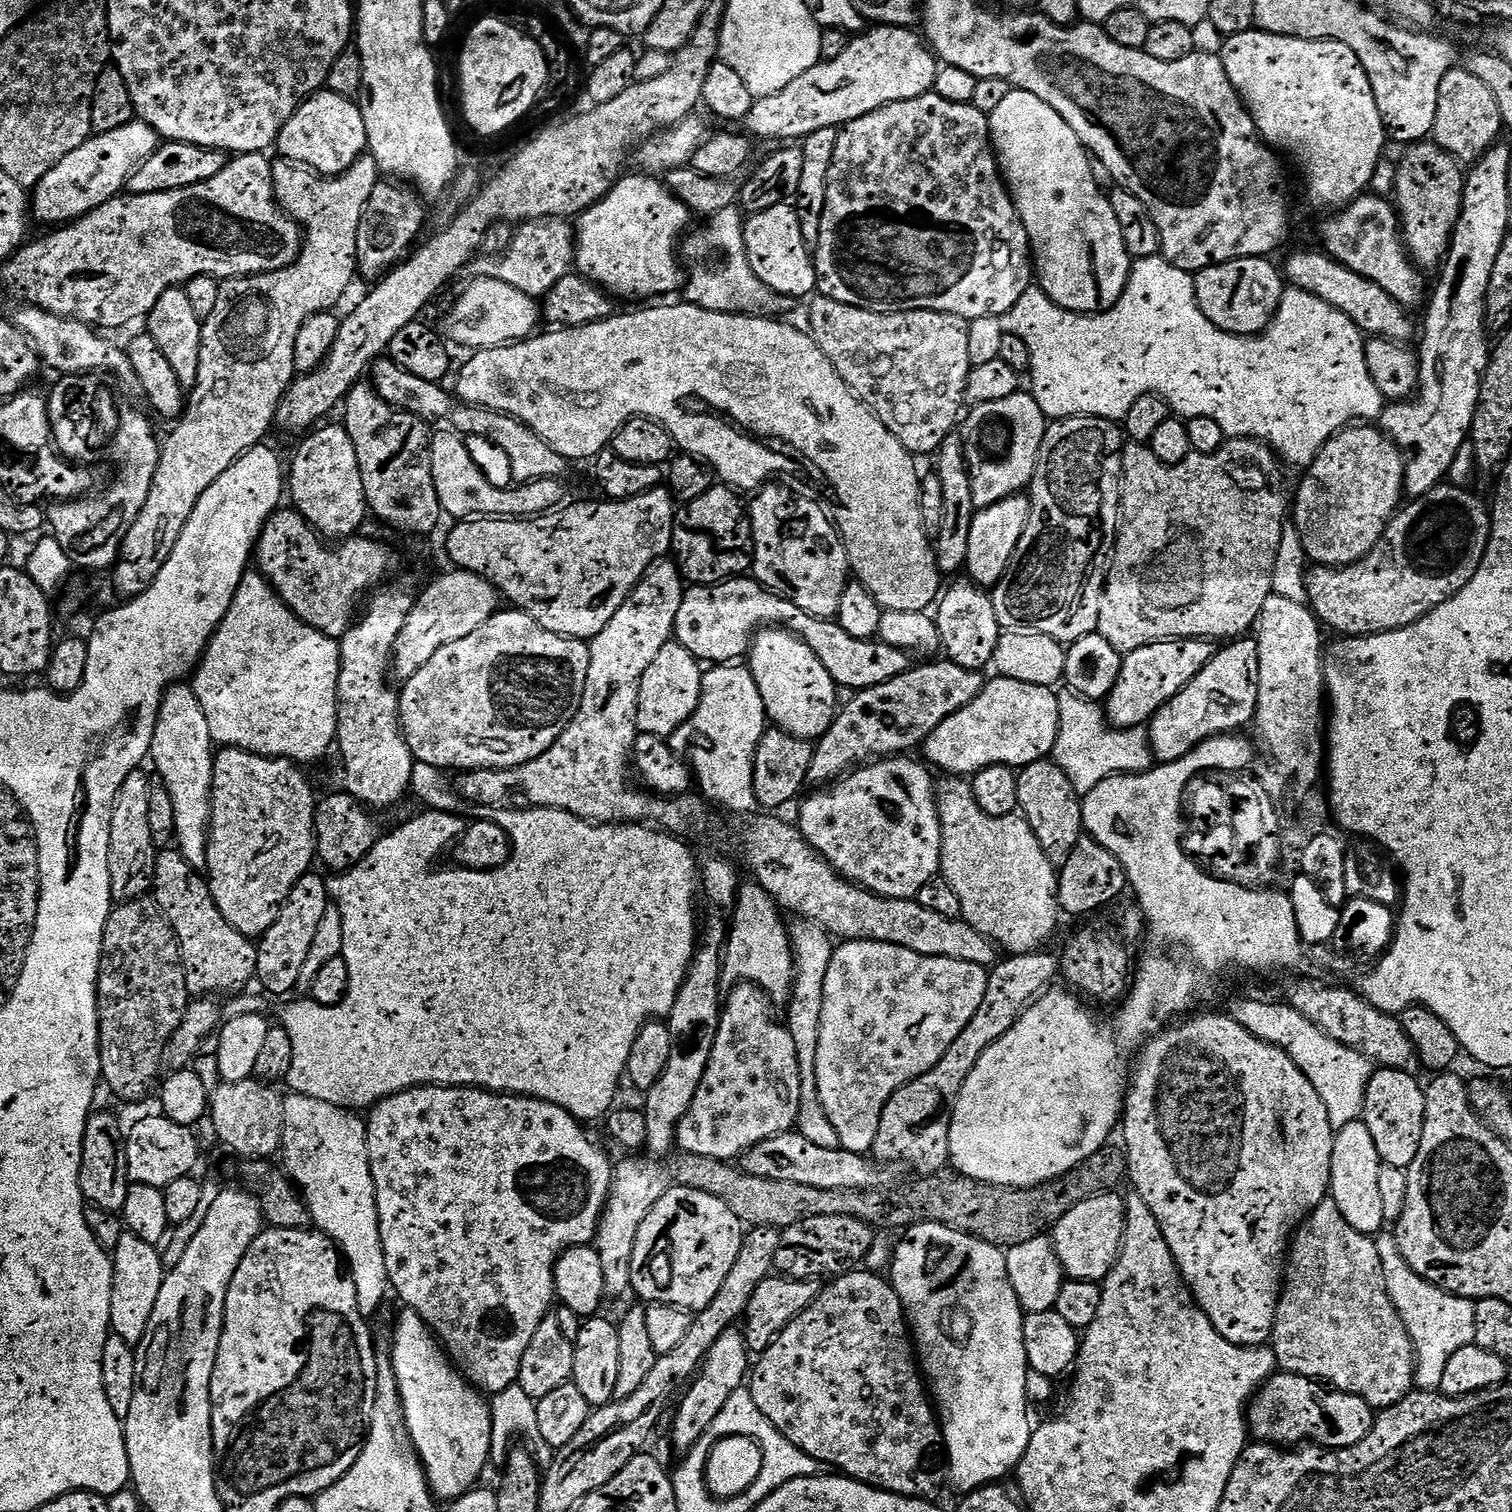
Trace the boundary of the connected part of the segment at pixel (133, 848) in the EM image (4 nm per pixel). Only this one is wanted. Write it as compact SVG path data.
M137 770L122 782L114 798L112 817L110 818L110 890L116 904L125 904L147 896L153 891L156 879L157 846L150 838L150 790L153 781L148 781L144 770Z

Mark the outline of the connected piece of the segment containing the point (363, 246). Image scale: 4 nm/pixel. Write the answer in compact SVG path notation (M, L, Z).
M381 182L374 186L374 194L370 194L370 202L366 202L366 210L358 226L356 271L361 277L365 276L371 282L379 281L413 251L424 228L424 207L425 201L403 183Z

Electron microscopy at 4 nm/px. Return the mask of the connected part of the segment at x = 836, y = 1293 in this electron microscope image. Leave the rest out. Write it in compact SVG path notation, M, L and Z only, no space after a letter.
M857 1270L848 1272L844 1276L835 1277L832 1284L821 1287L819 1296L814 1303L798 1318L794 1318L782 1330L782 1334L765 1352L759 1353L757 1362L750 1372L750 1391L758 1410L770 1418L773 1426L780 1431L798 1450L810 1454L818 1462L822 1462L829 1469L843 1474L850 1480L857 1480L869 1484L871 1488L881 1488L884 1492L893 1492L895 1496L911 1496L914 1500L928 1500L940 1487L945 1487L948 1479L948 1465L944 1451L944 1433L938 1413L926 1391L925 1381L918 1371L918 1357L914 1351L914 1341L910 1335L904 1307L898 1294L892 1289L891 1283L883 1275L871 1270Z

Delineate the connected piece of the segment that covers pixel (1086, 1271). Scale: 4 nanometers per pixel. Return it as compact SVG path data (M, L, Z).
M1115 1191L1086 1198L1078 1202L1078 1206L1074 1206L1074 1210L1070 1210L1070 1214L1066 1214L1066 1218L1062 1218L1052 1229L1050 1239L1067 1279L1103 1282L1116 1265L1126 1222L1125 1197L1120 1195L1119 1191Z

